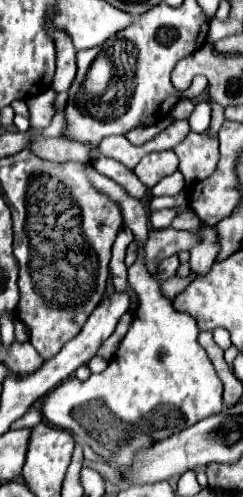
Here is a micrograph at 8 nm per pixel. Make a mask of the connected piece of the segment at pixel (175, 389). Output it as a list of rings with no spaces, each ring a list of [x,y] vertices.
[[[92,166],[86,174],[96,188],[120,204],[124,224],[140,242],[138,260],[128,268],[128,282],[136,290],[140,306],[108,368],[92,374],[86,382],[78,378],[64,380],[42,398],[42,416],[52,426],[72,432],[104,460],[124,468],[132,462],[132,454],[140,446],[150,446],[160,438],[168,438],[168,434],[176,434],[176,430],[184,430],[184,426],[192,426],[192,422],[200,422],[208,414],[216,414],[222,408],[222,382],[206,352],[196,342],[200,332],[196,320],[178,312],[172,300],[162,296],[158,280],[146,272],[144,242],[148,234],[148,212],[144,204],[128,196],[120,184],[104,178]]]

